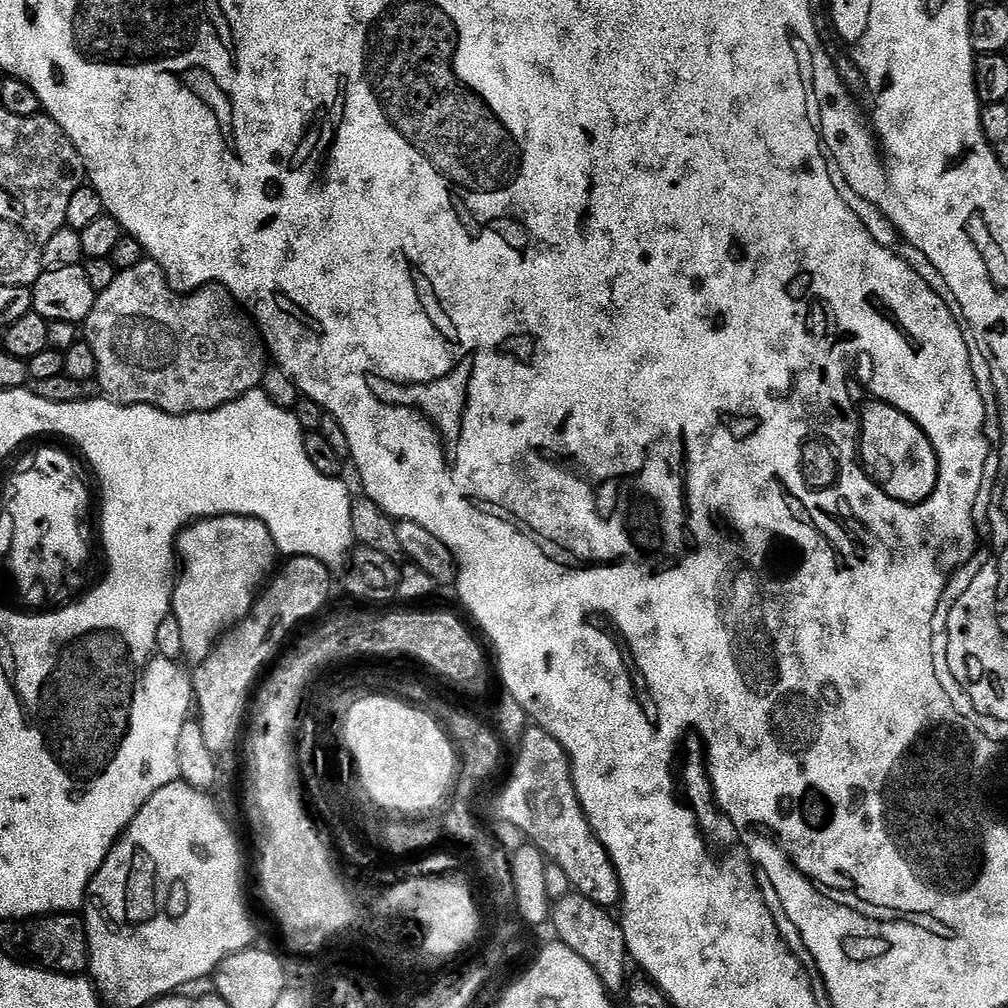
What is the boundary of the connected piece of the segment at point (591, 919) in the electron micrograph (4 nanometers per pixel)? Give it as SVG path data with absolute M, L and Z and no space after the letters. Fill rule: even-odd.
M571 892L553 903L550 924L551 927L554 926L557 941L570 947L586 962L590 962L609 993L617 994L616 992L621 993L625 989L628 981L628 973L626 974L628 947L619 921L611 911L590 902L584 895Z

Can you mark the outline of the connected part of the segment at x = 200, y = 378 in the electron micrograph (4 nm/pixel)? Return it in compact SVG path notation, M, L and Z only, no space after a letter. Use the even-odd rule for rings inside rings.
M144 259L138 266L134 266L125 272L117 271L114 282L105 292L99 293L94 302L94 310L90 310L86 321L88 336L86 343L90 350L94 350L94 358L98 358L98 370L96 380L105 397L115 400L118 404L141 404L157 408L163 412L169 412L172 416L189 416L195 412L213 412L246 394L250 390L261 387L264 382L264 370L266 367L266 349L264 341L257 328L255 320L240 307L240 303L228 292L228 289L220 287L219 284L206 284L202 288L187 294L177 294L173 292L168 284L162 269L153 260Z

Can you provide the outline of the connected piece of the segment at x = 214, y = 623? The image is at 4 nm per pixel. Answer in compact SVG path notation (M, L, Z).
M211 516L197 520L177 536L176 550L180 565L176 587L172 589L171 615L178 618L178 627L182 629L183 659L195 666L212 653L225 632L248 617L249 610L256 602L258 590L265 587L277 567L278 553L268 527L261 520L249 516Z

